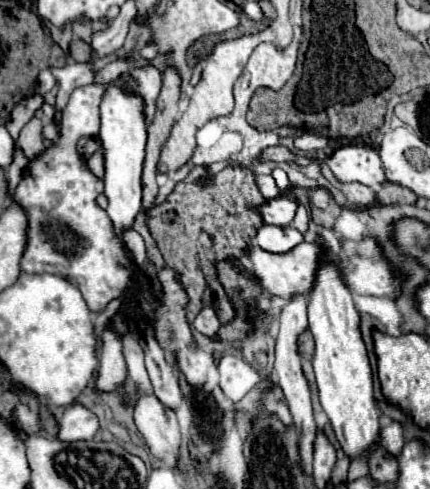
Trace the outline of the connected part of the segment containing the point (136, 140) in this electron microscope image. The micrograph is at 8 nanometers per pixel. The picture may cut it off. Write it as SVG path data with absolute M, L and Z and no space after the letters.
M109 85L101 99L101 131L99 131L101 151L103 151L103 165L105 165L105 195L109 199L107 213L113 221L115 233L121 237L121 231L131 229L135 215L141 209L141 169L145 159L145 145L147 145L147 123L145 123L145 103L141 103L141 95L133 95L133 91L125 91L121 85Z

